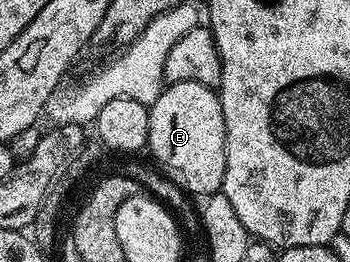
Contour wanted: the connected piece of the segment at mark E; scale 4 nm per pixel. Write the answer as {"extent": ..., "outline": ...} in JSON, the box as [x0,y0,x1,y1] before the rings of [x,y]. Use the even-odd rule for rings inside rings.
{"extent":[148,82,227,196],"outline":[[[171,82],[161,91],[159,100],[149,107],[149,145],[148,153],[153,153],[161,170],[181,190],[189,194],[208,196],[220,191],[223,176],[227,168],[225,155],[225,125],[223,124],[223,108],[218,91],[211,86],[198,82]]]}

